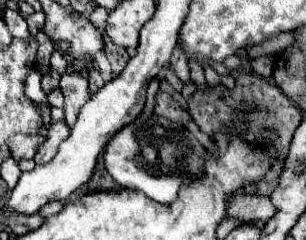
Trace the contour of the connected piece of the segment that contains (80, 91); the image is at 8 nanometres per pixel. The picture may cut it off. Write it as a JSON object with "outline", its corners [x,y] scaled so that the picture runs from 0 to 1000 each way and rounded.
{"outline":[[[212,308],[199,317],[199,375],[212,400],[212,508],[225,533],[239,533],[252,475],[265,458],[265,442],[291,417],[291,367],[284,367],[284,333],[265,308]]]}

